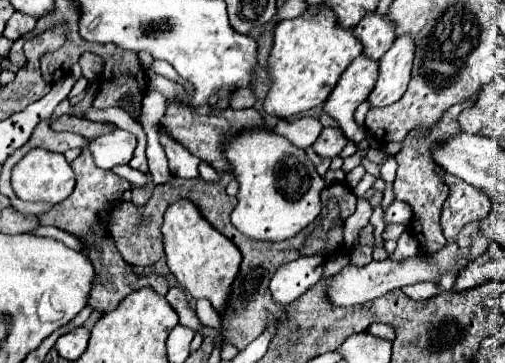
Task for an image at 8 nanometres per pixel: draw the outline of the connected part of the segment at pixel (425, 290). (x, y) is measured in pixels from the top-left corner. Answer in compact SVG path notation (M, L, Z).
M419 282L419 284L411 284L411 286L405 286L403 292L413 298L413 300L427 300L429 296L437 296L439 294L439 286L435 282Z

